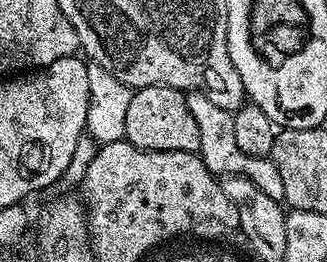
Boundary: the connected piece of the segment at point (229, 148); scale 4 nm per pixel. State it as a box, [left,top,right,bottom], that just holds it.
[187,93,285,202]

